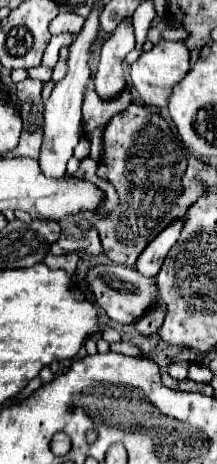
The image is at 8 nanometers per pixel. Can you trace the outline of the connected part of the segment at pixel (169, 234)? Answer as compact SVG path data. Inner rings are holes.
M185 215L175 219L171 225L167 225L145 249L143 253L139 255L137 263L135 263L135 269L145 275L145 277L155 277L157 271L161 269L161 263L165 259L165 255L169 253L169 249L175 245L175 241L179 239L179 233L183 229L183 223L185 223Z

